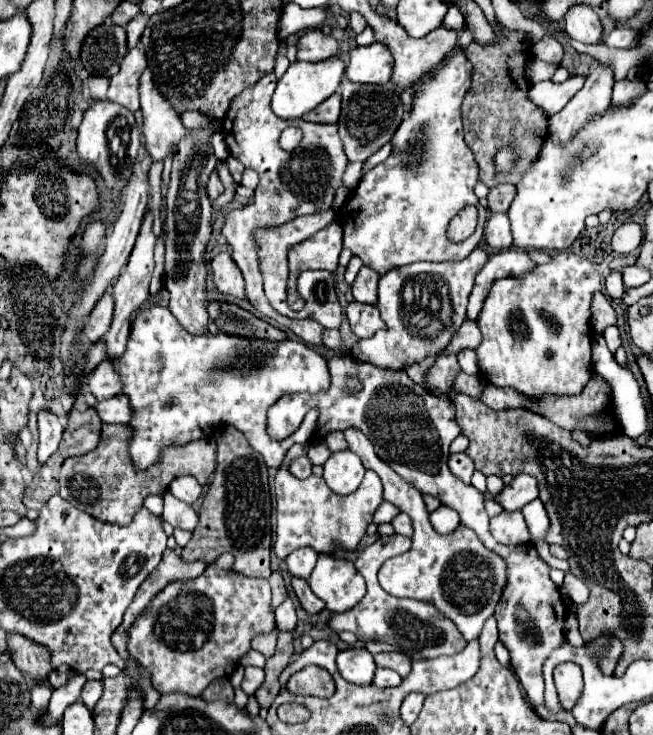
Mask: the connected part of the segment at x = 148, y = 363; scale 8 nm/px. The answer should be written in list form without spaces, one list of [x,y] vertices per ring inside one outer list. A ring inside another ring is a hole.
[[[161,306],[145,308],[135,318],[127,350],[119,360],[119,374],[123,392],[135,410],[135,418],[129,424],[135,430],[129,452],[137,470],[147,470],[155,464],[163,446],[207,438],[225,424],[241,430],[267,466],[279,468],[293,444],[311,442],[319,412],[309,410],[295,434],[285,440],[273,440],[265,432],[267,408],[283,394],[317,394],[331,384],[327,360],[301,340],[247,340],[223,332],[217,336],[193,336],[185,332],[169,308]]]

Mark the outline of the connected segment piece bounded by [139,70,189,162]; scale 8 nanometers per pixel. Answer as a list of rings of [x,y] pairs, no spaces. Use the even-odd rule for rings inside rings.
[[[151,72],[141,76],[141,112],[143,112],[143,146],[153,162],[163,162],[169,152],[175,152],[177,144],[189,136],[189,130],[181,124],[171,104],[157,92],[151,80]]]

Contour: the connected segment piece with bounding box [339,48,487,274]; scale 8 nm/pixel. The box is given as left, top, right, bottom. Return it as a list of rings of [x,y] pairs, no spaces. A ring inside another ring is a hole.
[[[461,48],[443,58],[435,74],[421,82],[413,94],[407,118],[393,134],[389,158],[363,176],[339,212],[339,224],[345,232],[343,246],[377,274],[395,268],[395,264],[463,260],[481,242],[487,210],[473,194],[479,166],[463,140],[461,126],[461,102],[471,86],[471,70],[473,66]],[[467,204],[479,208],[479,224],[463,242],[451,242],[447,238],[449,220]]]

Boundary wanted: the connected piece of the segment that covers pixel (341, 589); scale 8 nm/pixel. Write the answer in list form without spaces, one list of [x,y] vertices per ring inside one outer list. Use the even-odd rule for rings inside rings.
[[[319,554],[309,586],[331,612],[345,612],[365,596],[365,580],[355,564],[333,554]]]

